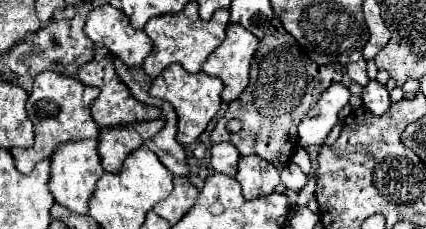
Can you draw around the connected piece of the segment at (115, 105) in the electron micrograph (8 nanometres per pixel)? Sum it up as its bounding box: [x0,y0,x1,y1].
[78,58,162,128]

